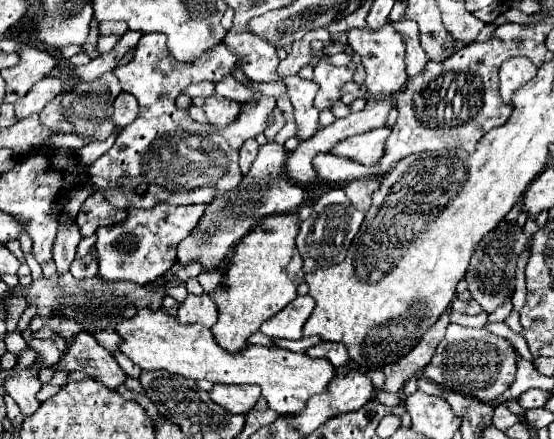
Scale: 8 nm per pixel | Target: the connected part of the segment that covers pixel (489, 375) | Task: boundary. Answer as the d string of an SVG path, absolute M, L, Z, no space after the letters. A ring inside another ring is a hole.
M449 324L447 334L435 350L435 356L425 366L423 376L443 386L447 392L457 392L481 402L495 402L515 382L515 352L503 338L493 336L485 328L465 328Z

